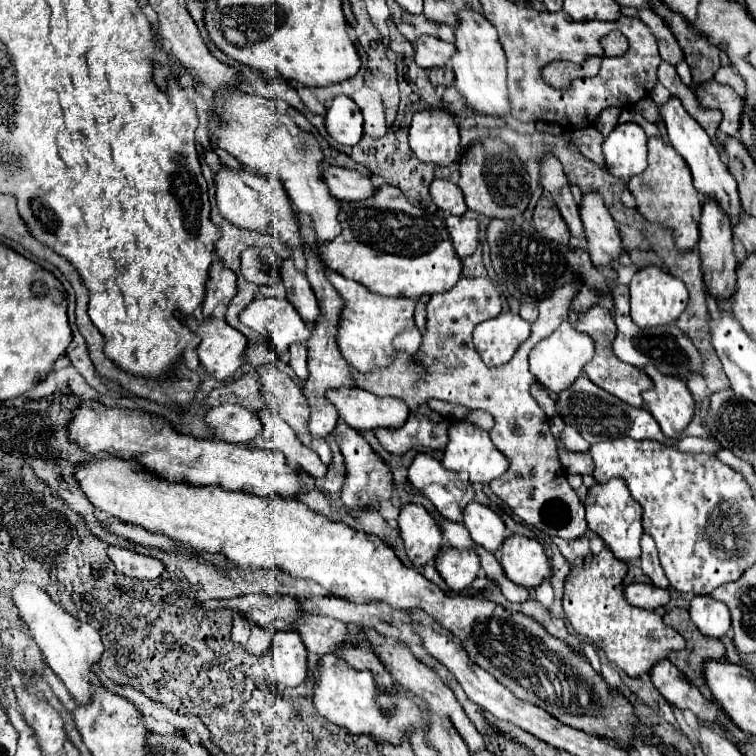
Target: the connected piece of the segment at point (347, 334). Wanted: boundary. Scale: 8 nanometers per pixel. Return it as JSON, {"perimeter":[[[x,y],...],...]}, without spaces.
{"perimeter":[[[330,269],[326,271],[326,275],[328,275],[328,281],[336,287],[336,291],[340,293],[340,297],[344,301],[344,309],[342,309],[340,323],[338,323],[338,333],[336,333],[336,343],[340,347],[342,357],[350,365],[358,367],[360,371],[368,371],[374,365],[376,367],[388,365],[394,357],[392,339],[400,331],[414,327],[416,299],[376,295],[376,293],[368,291],[364,285],[360,285],[356,281],[348,281],[340,273],[330,271]]]}

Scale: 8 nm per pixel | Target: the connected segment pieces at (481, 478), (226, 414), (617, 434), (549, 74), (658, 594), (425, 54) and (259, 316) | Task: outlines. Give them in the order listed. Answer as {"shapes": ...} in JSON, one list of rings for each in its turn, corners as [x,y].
{"shapes":[[[[456,421],[450,425],[442,463],[450,471],[466,471],[470,475],[470,481],[480,485],[490,483],[492,479],[500,477],[508,469],[508,459],[504,459],[504,455],[494,447],[494,443],[490,441],[490,435],[468,421]]],[[[218,405],[208,409],[204,417],[214,437],[226,443],[250,443],[260,433],[260,421],[256,413],[240,405]]],[[[586,375],[578,377],[576,383],[572,387],[568,387],[566,391],[562,391],[558,395],[558,405],[556,409],[562,413],[564,421],[570,423],[588,443],[598,443],[600,439],[622,439],[622,437],[630,437],[630,439],[656,439],[664,445],[676,445],[680,439],[668,439],[656,419],[646,411],[646,409],[638,409],[632,407],[620,399],[616,399],[614,395],[602,391],[600,387],[596,387]]],[[[556,61],[550,63],[548,67],[544,67],[542,71],[544,81],[548,81],[552,87],[568,87],[568,83],[576,77],[580,77],[580,65],[574,63],[564,63],[564,61]]],[[[628,585],[626,599],[634,607],[658,609],[658,607],[668,605],[670,593],[668,593],[668,589],[658,589],[654,585]]],[[[420,35],[416,39],[416,63],[424,69],[448,65],[454,55],[454,45],[432,35]]],[[[258,297],[258,299],[254,299],[242,313],[240,313],[240,321],[246,325],[246,327],[250,327],[250,329],[254,329],[256,333],[260,333],[268,343],[270,343],[270,347],[278,353],[278,355],[282,355],[282,353],[286,353],[288,351],[288,347],[290,347],[290,367],[294,369],[294,373],[296,373],[296,377],[298,379],[308,379],[308,367],[306,367],[306,345],[302,345],[306,339],[308,339],[308,335],[310,335],[310,327],[300,319],[300,315],[298,315],[298,311],[292,307],[292,303],[288,303],[286,299],[278,299],[278,297]]]]}

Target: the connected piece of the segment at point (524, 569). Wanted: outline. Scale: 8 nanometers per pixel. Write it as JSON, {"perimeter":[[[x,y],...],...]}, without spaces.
{"perimeter":[[[514,535],[504,541],[502,549],[504,575],[526,589],[536,589],[542,581],[552,577],[552,565],[544,553],[544,547],[528,537]]]}

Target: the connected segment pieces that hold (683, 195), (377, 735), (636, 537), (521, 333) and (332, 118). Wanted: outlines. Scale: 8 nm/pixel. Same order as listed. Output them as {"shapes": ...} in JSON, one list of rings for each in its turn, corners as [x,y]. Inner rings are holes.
{"shapes":[[[[650,137],[648,139],[648,167],[628,181],[628,189],[636,199],[636,209],[650,223],[658,223],[668,229],[676,241],[678,251],[690,251],[700,239],[698,223],[702,215],[700,193],[692,187],[692,175],[684,159],[670,147],[668,141]]],[[[334,655],[320,659],[316,685],[314,685],[314,707],[330,723],[346,727],[356,735],[368,733],[378,743],[398,745],[402,741],[402,735],[410,735],[414,727],[420,727],[420,729],[426,727],[422,709],[406,693],[402,691],[382,693],[380,689],[376,689],[374,677],[370,671],[356,671],[348,667],[342,659],[336,659]],[[384,709],[390,711],[390,717],[382,713]]],[[[610,479],[606,483],[594,483],[588,489],[584,505],[586,505],[588,527],[604,539],[604,543],[610,547],[616,559],[622,559],[628,563],[640,557],[640,537],[642,537],[640,503],[632,499],[624,479]]],[[[508,311],[474,329],[474,347],[488,367],[496,367],[508,363],[528,335],[530,325],[520,315]]],[[[338,95],[326,115],[328,133],[342,145],[356,145],[362,139],[362,111],[346,95]]]]}

